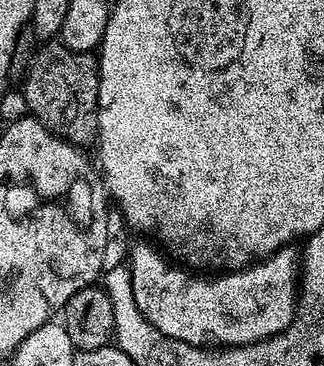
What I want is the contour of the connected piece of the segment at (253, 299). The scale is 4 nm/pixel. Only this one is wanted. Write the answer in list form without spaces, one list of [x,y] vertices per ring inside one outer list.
[[[140,241],[126,258],[128,274],[132,276],[132,294],[136,305],[154,327],[171,337],[190,342],[191,345],[215,343],[220,347],[253,345],[265,337],[281,333],[292,324],[298,308],[298,274],[302,268],[302,257],[295,248],[285,247],[269,253],[263,259],[233,268],[232,273],[220,273],[217,277],[195,277],[176,265],[171,265],[159,248],[151,249]]]

